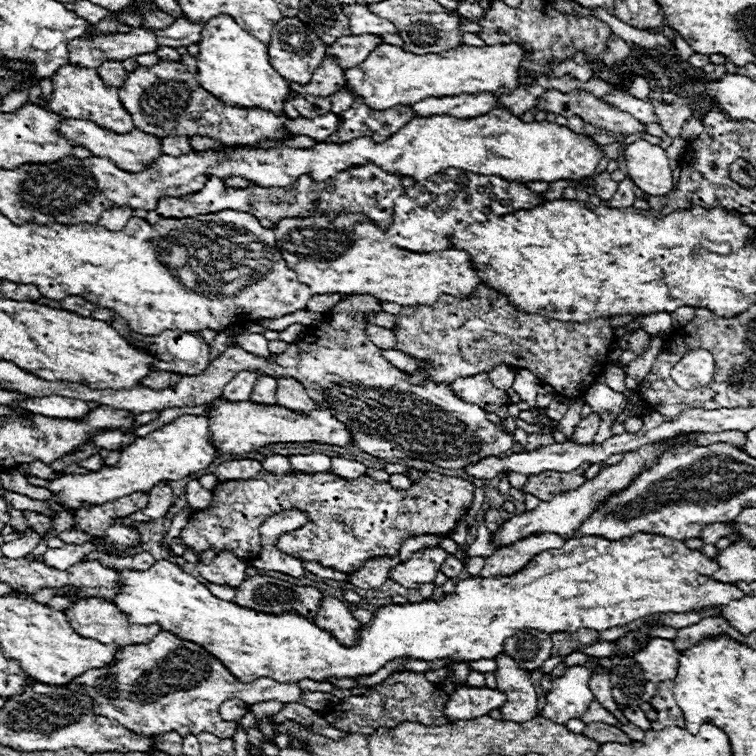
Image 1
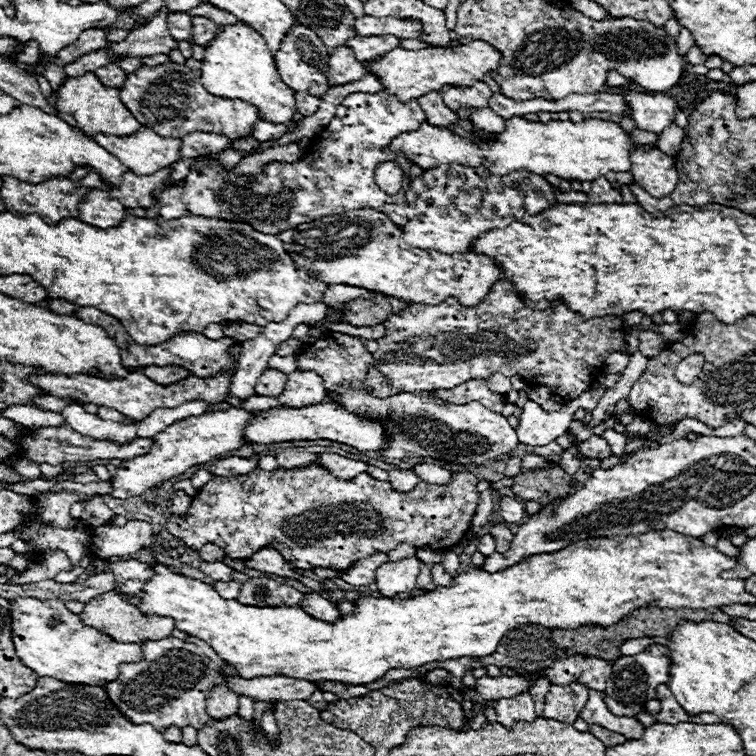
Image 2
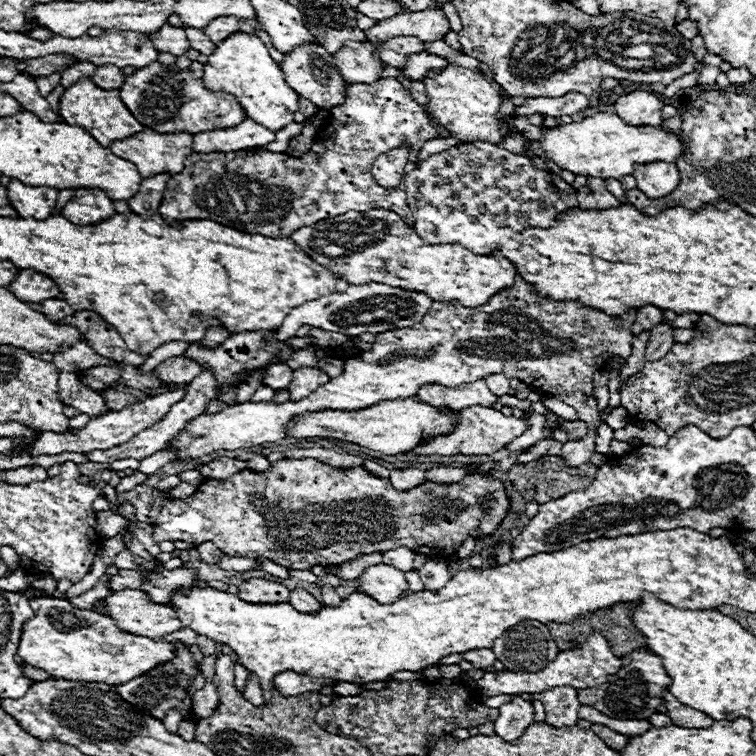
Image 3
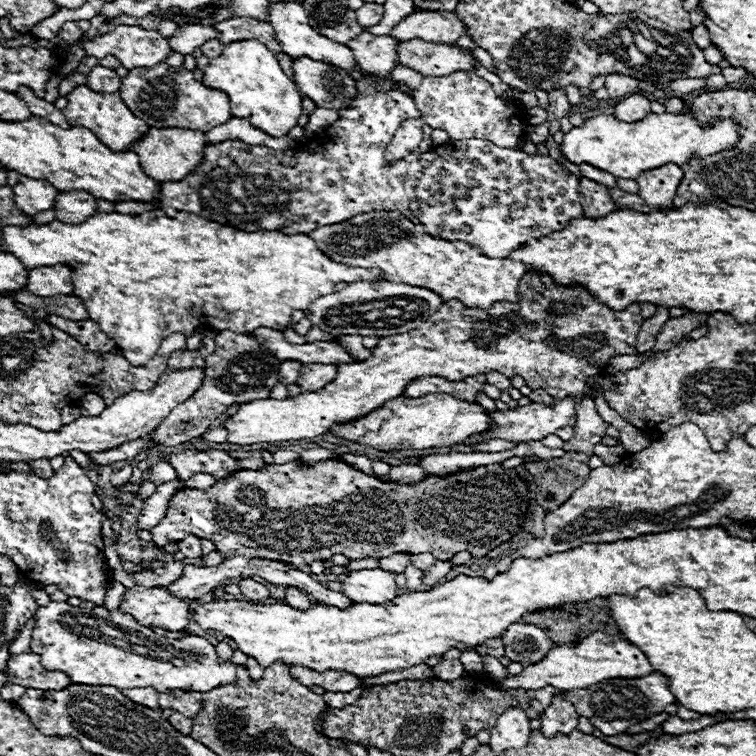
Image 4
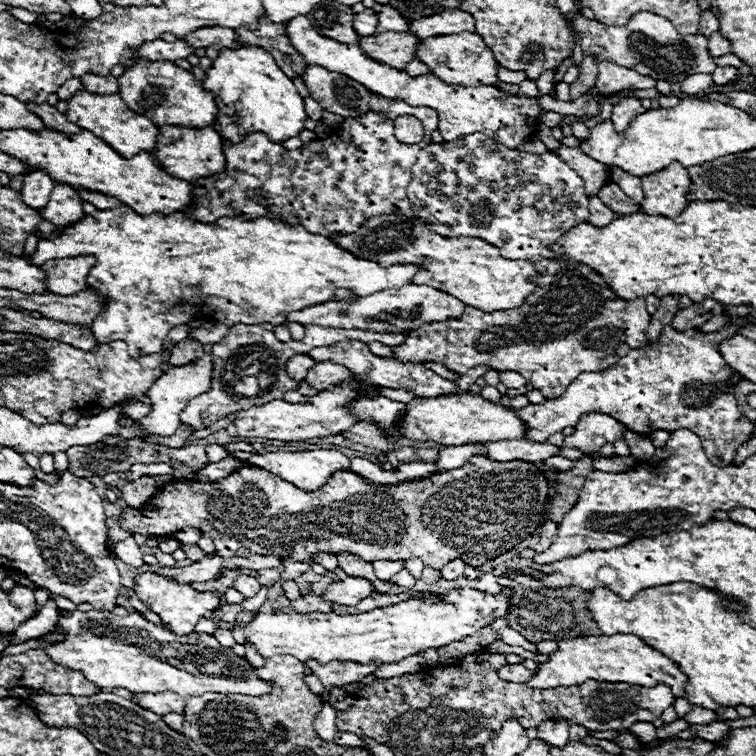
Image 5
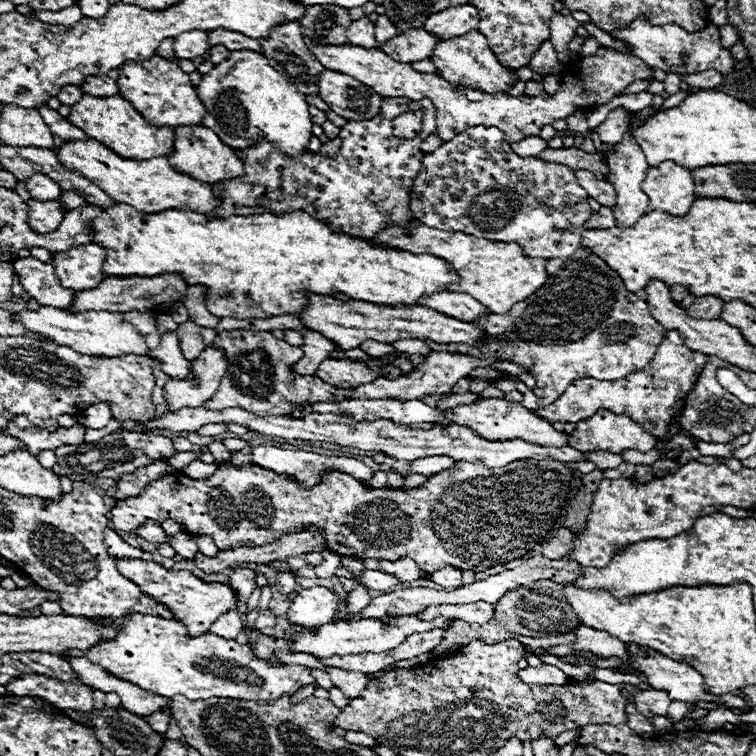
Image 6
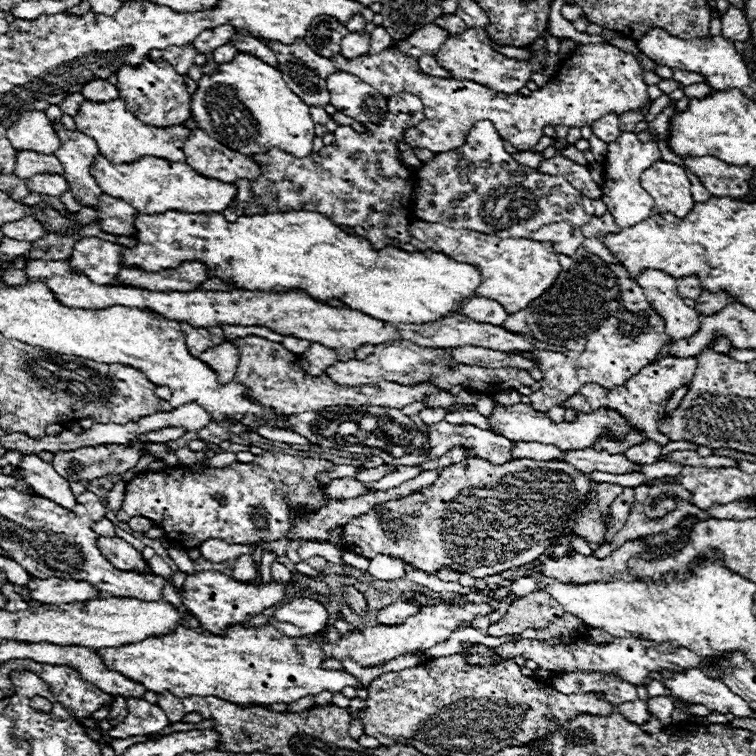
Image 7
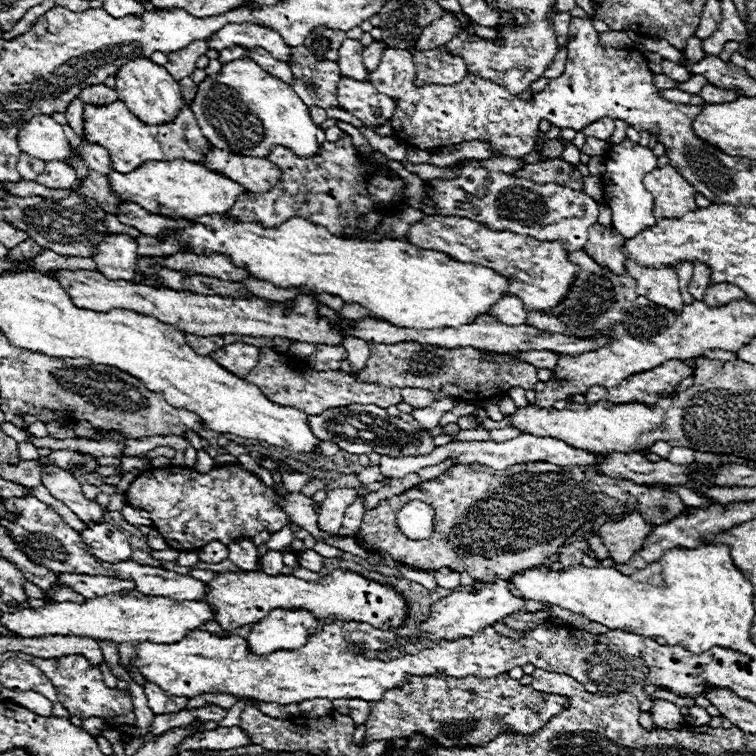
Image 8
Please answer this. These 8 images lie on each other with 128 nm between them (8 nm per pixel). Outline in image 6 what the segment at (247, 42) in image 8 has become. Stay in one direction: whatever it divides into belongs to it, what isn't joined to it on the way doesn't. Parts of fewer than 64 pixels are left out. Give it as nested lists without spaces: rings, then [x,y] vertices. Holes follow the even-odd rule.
[[[186,32],[186,34],[178,36],[172,58],[192,60],[194,56],[202,56],[208,50],[210,50],[210,44],[208,44],[208,34],[206,32]]]

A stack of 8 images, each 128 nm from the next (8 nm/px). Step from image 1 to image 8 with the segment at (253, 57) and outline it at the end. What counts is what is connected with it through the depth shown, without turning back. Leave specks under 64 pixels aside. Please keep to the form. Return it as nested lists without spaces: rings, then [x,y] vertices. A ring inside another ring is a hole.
[[[250,58],[222,64],[220,72],[198,84],[198,94],[190,104],[206,140],[238,156],[264,158],[274,146],[290,148],[296,156],[314,156],[318,152],[318,126],[308,114],[308,106],[296,96],[290,84],[270,76]]]

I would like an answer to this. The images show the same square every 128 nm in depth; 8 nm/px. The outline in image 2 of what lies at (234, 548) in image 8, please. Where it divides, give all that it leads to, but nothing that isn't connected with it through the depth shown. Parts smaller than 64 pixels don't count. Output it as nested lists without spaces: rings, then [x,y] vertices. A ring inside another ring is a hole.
[[[250,578],[240,586],[238,600],[248,606],[300,606],[302,592],[270,578]]]

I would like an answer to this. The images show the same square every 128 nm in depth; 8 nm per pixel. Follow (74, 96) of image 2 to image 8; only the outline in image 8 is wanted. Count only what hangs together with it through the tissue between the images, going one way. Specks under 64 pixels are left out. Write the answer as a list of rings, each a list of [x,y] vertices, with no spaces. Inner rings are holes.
[[[112,102],[106,106],[84,104],[84,136],[88,142],[100,144],[108,150],[110,162],[114,162],[116,172],[132,172],[140,164],[148,160],[188,160],[200,162],[204,160],[204,152],[208,148],[208,140],[202,136],[200,126],[190,108],[182,108],[176,120],[160,126],[150,126],[140,122],[124,102]]]

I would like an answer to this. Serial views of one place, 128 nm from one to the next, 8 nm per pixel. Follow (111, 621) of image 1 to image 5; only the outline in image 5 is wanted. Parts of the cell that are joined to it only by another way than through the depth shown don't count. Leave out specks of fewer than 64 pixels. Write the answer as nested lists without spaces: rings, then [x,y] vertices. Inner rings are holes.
[[[146,572],[146,574],[136,574],[134,576],[134,592],[136,596],[148,606],[148,610],[152,610],[154,614],[158,614],[162,618],[162,622],[174,632],[174,634],[190,634],[192,628],[196,626],[196,622],[204,616],[206,610],[218,608],[220,600],[214,594],[208,592],[198,592],[194,590],[190,584],[180,584],[174,580],[168,580],[164,576]]]

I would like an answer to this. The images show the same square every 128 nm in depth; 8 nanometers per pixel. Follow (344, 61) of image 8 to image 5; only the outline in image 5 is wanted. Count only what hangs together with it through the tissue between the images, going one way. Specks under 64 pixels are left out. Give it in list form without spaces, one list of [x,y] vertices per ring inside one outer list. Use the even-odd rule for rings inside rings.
[[[366,8],[364,12],[354,16],[354,30],[358,32],[358,36],[372,36],[376,32],[378,26],[378,12],[374,12],[372,8]]]

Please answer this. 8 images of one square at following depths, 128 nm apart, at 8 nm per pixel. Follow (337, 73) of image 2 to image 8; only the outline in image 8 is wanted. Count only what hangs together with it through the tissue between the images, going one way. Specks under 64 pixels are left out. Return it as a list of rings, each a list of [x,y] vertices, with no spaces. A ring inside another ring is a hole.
[[[444,14],[442,18],[434,20],[434,24],[430,24],[430,28],[422,30],[422,36],[418,38],[418,44],[414,46],[416,50],[422,48],[442,48],[446,46],[462,28],[462,24],[452,16],[452,14]]]

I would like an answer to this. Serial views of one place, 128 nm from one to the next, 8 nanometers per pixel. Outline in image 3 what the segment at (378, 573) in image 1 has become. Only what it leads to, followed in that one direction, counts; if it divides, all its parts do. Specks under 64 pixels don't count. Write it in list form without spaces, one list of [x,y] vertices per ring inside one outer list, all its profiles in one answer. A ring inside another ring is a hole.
[[[380,552],[364,554],[360,558],[354,558],[354,560],[346,562],[346,564],[342,564],[342,566],[338,566],[336,576],[338,578],[344,578],[344,580],[356,580],[366,568],[370,568],[370,566],[374,566],[378,562],[382,562],[382,554]]]

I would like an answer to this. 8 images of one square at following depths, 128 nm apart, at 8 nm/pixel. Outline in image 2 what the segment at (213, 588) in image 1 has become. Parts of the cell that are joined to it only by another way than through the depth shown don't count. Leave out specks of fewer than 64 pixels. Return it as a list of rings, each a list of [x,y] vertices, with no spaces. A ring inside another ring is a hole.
[[[214,582],[212,586],[214,586],[214,590],[216,590],[222,598],[226,598],[226,600],[238,598],[238,590],[240,590],[240,584],[238,584],[238,582]]]

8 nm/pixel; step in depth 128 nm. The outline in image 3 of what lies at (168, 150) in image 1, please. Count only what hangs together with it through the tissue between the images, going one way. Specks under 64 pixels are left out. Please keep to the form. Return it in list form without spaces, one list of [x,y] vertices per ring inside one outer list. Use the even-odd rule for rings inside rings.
[[[246,118],[242,124],[224,130],[208,130],[192,136],[192,152],[236,152],[254,146],[264,146],[274,140],[274,132]]]

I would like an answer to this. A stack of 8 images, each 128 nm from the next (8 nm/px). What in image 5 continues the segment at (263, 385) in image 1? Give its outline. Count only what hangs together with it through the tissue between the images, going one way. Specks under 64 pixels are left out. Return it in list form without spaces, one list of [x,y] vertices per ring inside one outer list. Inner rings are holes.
[[[298,354],[298,356],[292,356],[286,364],[286,372],[292,380],[304,380],[306,378],[306,372],[314,366],[314,360],[310,360],[310,356],[304,356],[304,354]]]

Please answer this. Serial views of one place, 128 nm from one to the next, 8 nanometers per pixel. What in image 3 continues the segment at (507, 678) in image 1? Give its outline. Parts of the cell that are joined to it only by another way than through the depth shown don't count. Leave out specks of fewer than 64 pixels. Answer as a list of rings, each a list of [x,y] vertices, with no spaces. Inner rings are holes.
[[[514,698],[502,704],[498,710],[500,710],[500,716],[494,722],[494,732],[506,742],[520,738],[526,726],[534,722],[534,708],[532,708],[532,702],[528,700]]]

